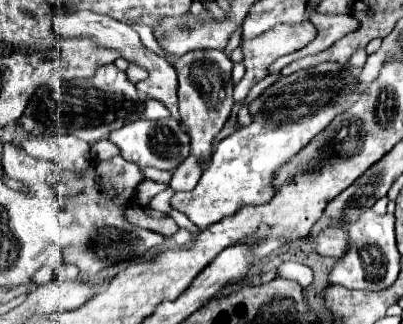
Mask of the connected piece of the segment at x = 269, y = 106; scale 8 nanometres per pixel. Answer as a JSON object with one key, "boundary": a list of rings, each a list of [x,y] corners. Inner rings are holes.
{"boundary":[[[327,61],[287,77],[281,75],[249,105],[253,117],[251,125],[237,129],[227,139],[219,141],[197,187],[191,193],[175,193],[171,205],[183,211],[203,231],[245,205],[269,203],[277,193],[277,187],[273,185],[277,169],[289,163],[291,157],[317,137],[335,115],[349,109],[351,101],[359,95],[355,67],[351,65],[341,67],[339,63]]]}

